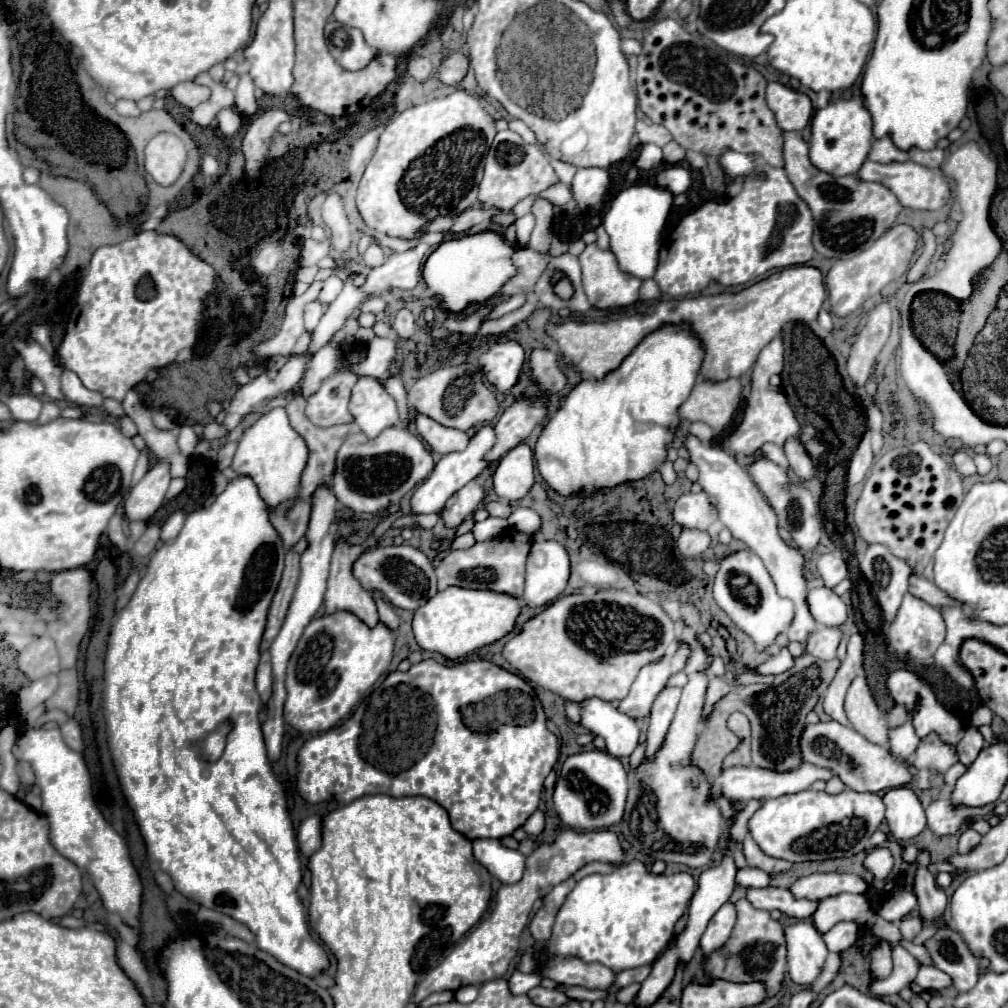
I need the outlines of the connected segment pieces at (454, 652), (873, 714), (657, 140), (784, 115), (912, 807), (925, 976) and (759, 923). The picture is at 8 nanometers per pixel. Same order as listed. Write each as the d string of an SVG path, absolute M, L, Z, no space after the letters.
M450 586L448 590L438 592L434 598L430 598L424 606L416 610L412 630L416 628L416 642L422 650L438 652L450 660L456 660L480 646L492 644L506 636L514 628L520 608L522 600L508 594Z
M858 674L846 694L846 716L856 732L874 744L888 746L888 720L884 712L876 706L866 676Z
M640 120L636 122L636 134L644 144L652 142L656 146L664 146L664 144L668 144L672 140L672 134L664 126L660 126L660 124L644 124Z
M778 82L768 84L768 104L784 132L800 132L812 118L810 98Z
M902 786L888 790L884 794L884 804L886 822L896 842L908 842L926 828L924 808L910 788Z
M920 966L918 976L914 978L914 982L922 988L922 990L930 990L930 992L938 992L942 988L948 988L952 984L950 976L944 974L942 970L934 968L934 966Z
M740 898L736 902L736 910L738 910L738 920L734 924L730 940L722 948L718 948L718 950L714 950L714 952L710 952L706 956L706 960L702 962L702 970L704 970L704 974L708 976L710 982L712 980L720 980L720 978L724 978L726 982L762 982L766 986L766 1000L770 1000L770 998L774 998L780 992L784 976L786 976L786 940L784 940L784 930L782 930L782 926L776 920L770 918L770 912L756 910L746 898Z

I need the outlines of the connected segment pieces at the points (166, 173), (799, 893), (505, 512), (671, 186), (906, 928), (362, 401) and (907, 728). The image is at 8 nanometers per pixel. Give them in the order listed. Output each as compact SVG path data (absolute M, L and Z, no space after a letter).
M158 134L146 148L146 172L152 174L158 184L172 184L182 172L184 162L184 144L172 134Z
M826 872L826 874L810 874L792 884L792 894L796 898L826 898L836 896L842 892L852 894L866 894L870 884L858 876L858 874L838 874L838 872Z
M496 500L486 504L486 510L490 512L490 516L498 516L498 518L508 518L512 514L512 506L508 500Z
M670 166L654 176L654 186L670 190L672 196L678 196L678 194L684 194L688 190L690 174L682 166Z
M902 918L902 920L898 922L898 928L900 928L900 932L902 932L902 936L904 936L906 940L914 940L916 934L922 930L922 920Z
M362 376L352 388L350 412L354 414L356 426L368 438L376 438L382 430L398 424L398 410L392 396L368 376Z
M910 720L904 726L898 726L898 728L890 730L890 750L892 750L894 756L908 758L916 752L918 744L920 744L920 738L916 736Z

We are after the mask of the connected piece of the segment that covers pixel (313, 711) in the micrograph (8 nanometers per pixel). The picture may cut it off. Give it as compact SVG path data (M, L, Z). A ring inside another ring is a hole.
M336 612L312 620L306 626L286 668L284 720L298 732L326 732L337 726L352 712L360 700L371 692L374 682L388 668L392 660L392 652L394 652L394 636L382 622L376 628L368 628L350 612Z

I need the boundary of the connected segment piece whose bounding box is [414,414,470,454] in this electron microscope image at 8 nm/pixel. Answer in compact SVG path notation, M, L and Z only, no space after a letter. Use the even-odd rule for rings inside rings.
M416 414L414 424L416 424L420 436L430 444L432 452L450 454L450 452L460 452L460 450L464 450L468 446L470 438L468 438L466 432L460 432L460 430L454 430L454 428L446 428L446 426L434 422L428 416Z

